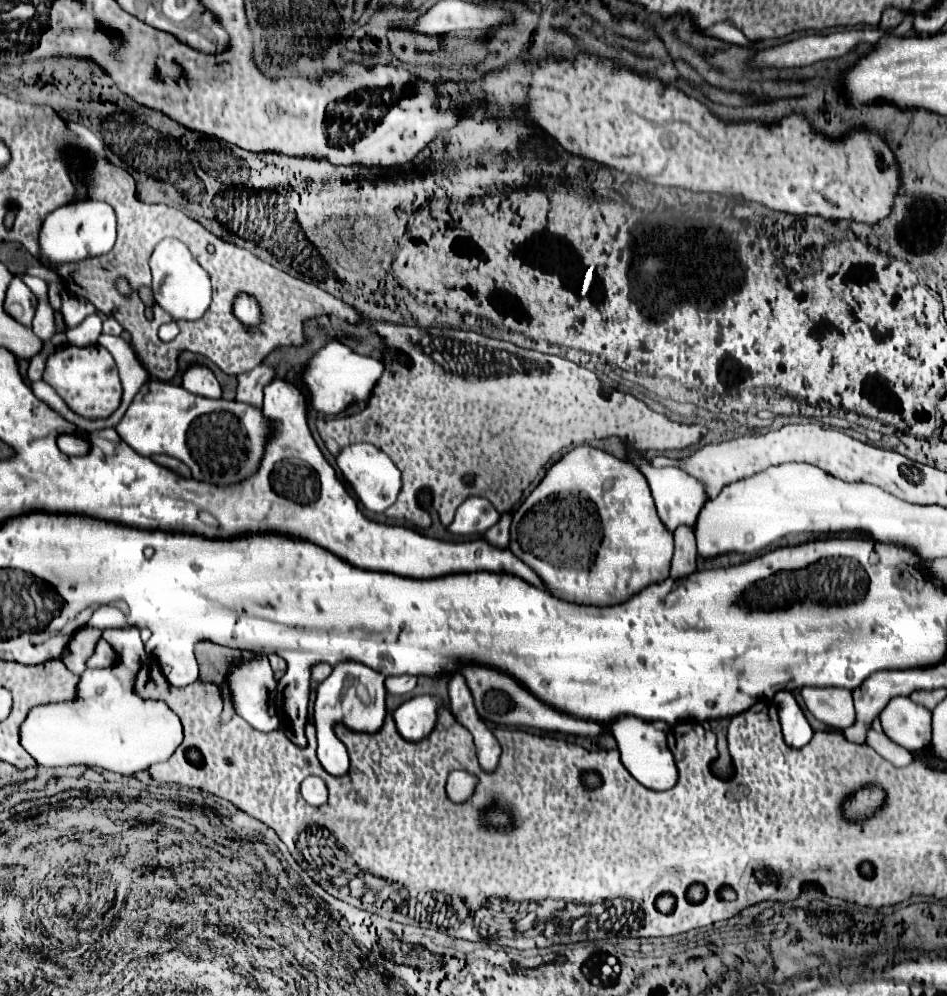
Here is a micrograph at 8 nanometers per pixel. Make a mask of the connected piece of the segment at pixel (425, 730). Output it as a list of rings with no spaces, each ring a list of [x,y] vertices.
[[[430,695],[417,696],[403,703],[393,714],[399,734],[411,742],[423,740],[435,726],[439,706],[441,700]]]

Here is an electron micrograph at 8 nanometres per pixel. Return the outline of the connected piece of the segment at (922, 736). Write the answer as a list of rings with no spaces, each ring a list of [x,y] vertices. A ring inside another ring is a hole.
[[[909,696],[893,698],[879,714],[883,732],[907,750],[921,750],[931,744],[931,710],[913,704]]]

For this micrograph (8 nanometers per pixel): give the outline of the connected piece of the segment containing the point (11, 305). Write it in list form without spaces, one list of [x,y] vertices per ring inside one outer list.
[[[15,276],[9,284],[5,298],[5,312],[19,324],[31,326],[31,320],[35,316],[35,296],[19,276]]]

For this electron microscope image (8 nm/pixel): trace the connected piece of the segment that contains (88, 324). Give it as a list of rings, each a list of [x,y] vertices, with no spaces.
[[[89,316],[77,328],[66,331],[67,343],[71,346],[93,346],[97,344],[103,330],[103,322],[99,316]]]

